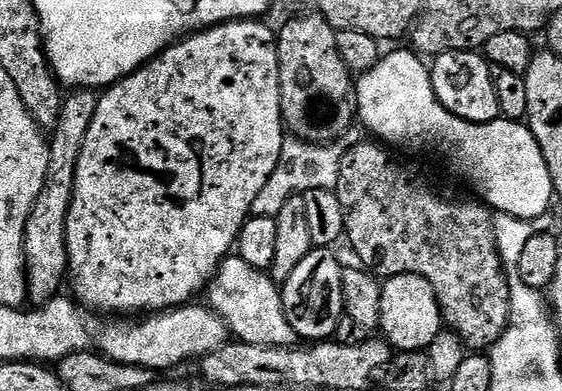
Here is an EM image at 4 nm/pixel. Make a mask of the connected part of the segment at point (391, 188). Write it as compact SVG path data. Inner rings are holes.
M378 142L370 144L354 144L349 149L343 151L342 161L340 162L340 174L338 175L337 194L340 198L340 206L344 209L344 222L346 223L345 239L350 240L354 247L354 252L358 255L357 263L365 268L367 272L379 277L389 278L400 274L416 274L424 278L432 286L432 290L438 299L438 305L442 311L443 325L449 331L455 332L466 345L467 349L474 354L482 354L494 347L508 326L510 321L510 280L508 279L507 269L502 266L502 259L498 253L498 247L494 241L494 218L495 213L491 209L483 206L477 199L470 200L449 200L446 196L441 196L438 192L433 192L420 177L414 172L409 172L402 164L397 164L390 157L391 149Z

